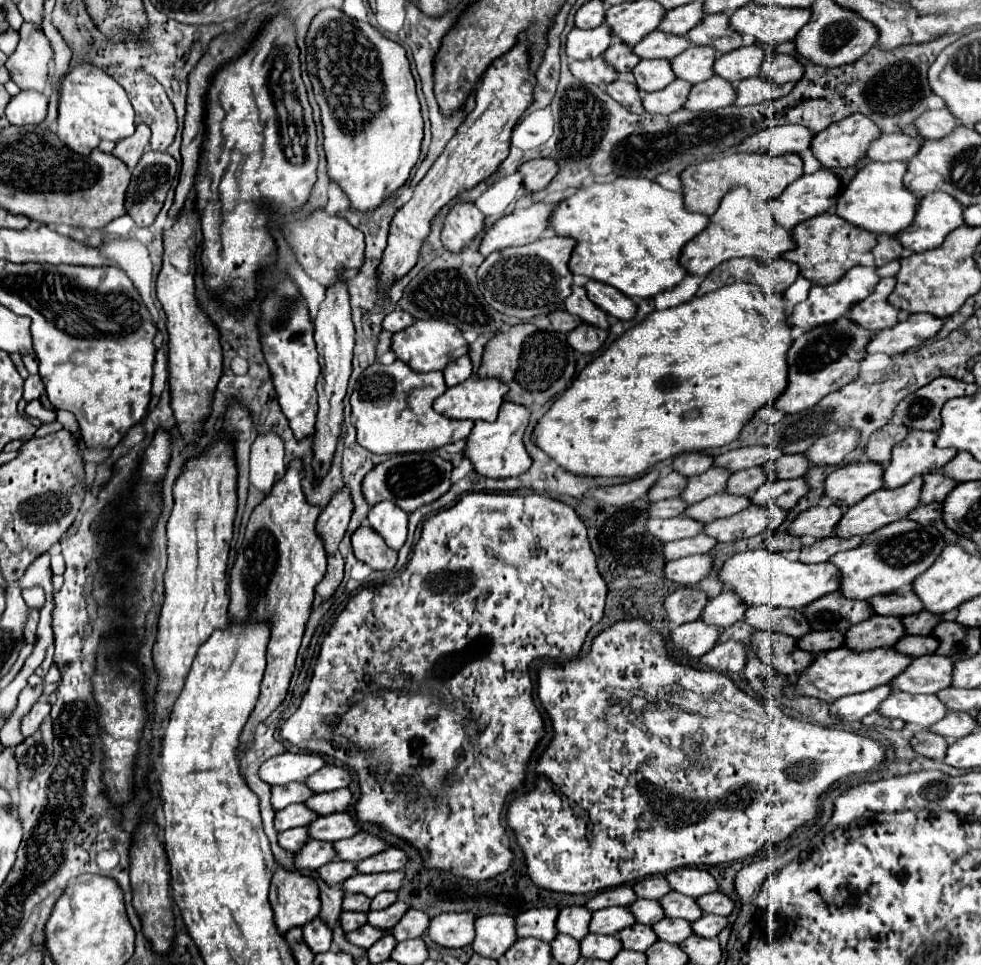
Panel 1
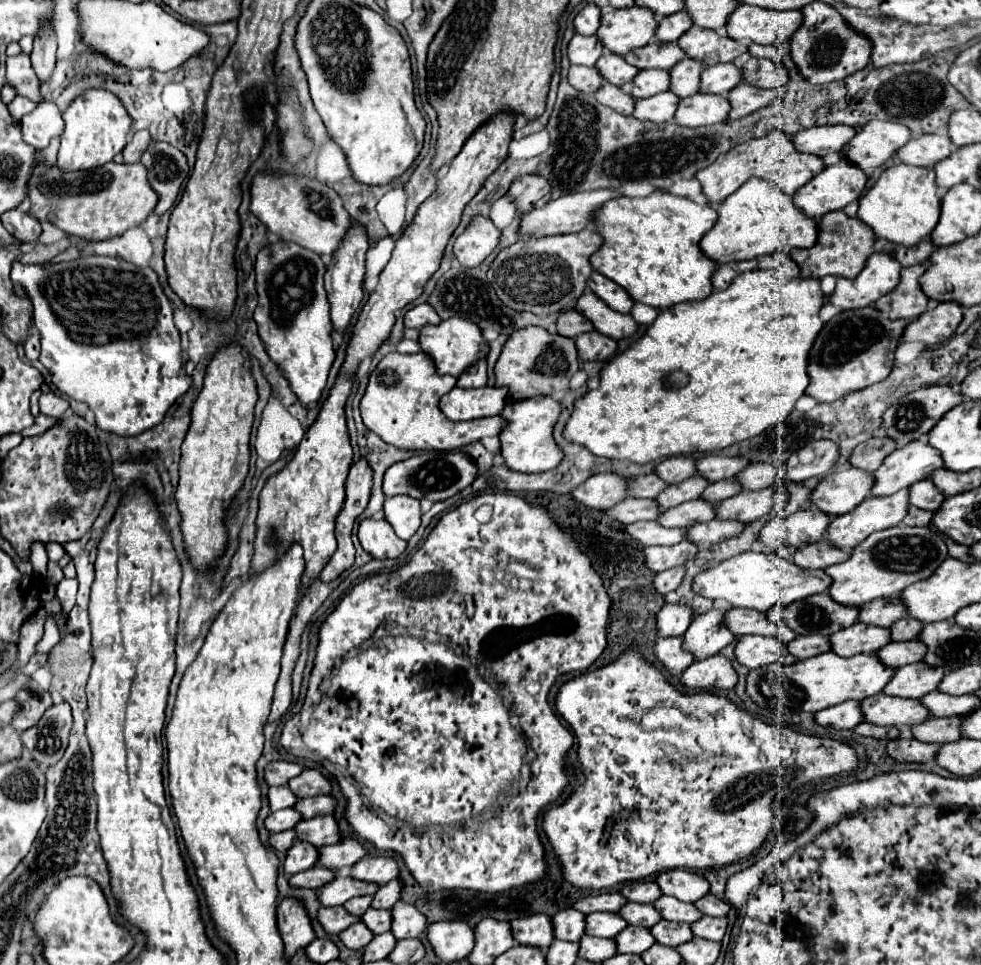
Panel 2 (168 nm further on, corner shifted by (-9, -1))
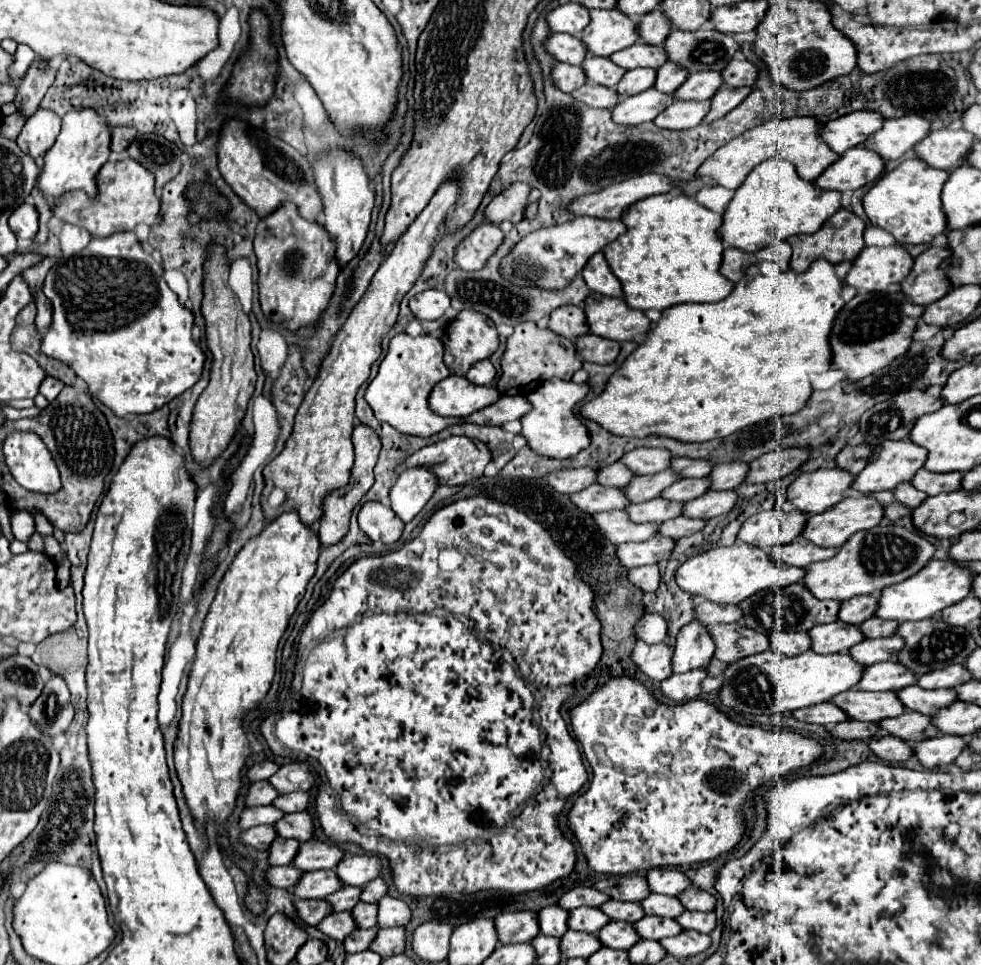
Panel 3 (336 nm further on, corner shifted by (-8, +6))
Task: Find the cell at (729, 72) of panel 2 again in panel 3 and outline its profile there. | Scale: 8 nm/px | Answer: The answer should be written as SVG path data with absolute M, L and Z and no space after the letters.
M699 71L687 77L687 81L673 93L673 99L687 101L705 101L711 99L721 87L721 73L717 71Z

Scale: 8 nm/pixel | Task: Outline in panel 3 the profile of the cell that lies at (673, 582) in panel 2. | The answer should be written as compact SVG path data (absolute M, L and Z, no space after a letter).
M657 565L633 567L633 569L629 569L627 579L629 579L629 583L633 583L635 587L639 587L643 593L655 591L655 589L657 589L657 583L659 583L659 571L657 571Z

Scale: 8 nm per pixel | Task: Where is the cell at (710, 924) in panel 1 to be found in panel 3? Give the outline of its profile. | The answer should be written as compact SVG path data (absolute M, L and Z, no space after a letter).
M683 911L683 915L679 915L675 919L683 929L695 929L699 933L711 933L715 927L715 913L707 911Z

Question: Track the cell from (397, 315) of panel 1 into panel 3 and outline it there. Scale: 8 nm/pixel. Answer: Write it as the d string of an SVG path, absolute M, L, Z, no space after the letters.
M439 289L421 291L409 301L409 307L415 313L415 317L425 319L425 321L435 321L435 319L443 317L443 313L449 309L449 305L451 305L449 295Z

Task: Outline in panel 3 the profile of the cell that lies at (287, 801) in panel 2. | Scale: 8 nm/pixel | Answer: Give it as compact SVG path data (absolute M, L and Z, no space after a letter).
M259 781L259 783L251 783L247 795L245 795L245 805L247 807L255 807L255 805L271 805L273 799L279 793L273 791L273 787L269 787L267 781Z

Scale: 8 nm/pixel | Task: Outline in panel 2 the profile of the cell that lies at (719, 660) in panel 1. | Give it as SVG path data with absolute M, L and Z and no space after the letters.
M714 654L700 662L692 662L692 666L686 668L680 680L690 690L706 690L706 688L726 690L726 688L736 686L738 674L726 656Z

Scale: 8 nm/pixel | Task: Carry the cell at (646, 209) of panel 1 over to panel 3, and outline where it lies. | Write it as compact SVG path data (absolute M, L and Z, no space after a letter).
M669 193L635 203L621 221L627 225L627 233L609 243L603 253L621 281L625 303L631 309L663 311L679 303L711 303L733 291L735 285L719 273L723 259L719 213L683 193Z

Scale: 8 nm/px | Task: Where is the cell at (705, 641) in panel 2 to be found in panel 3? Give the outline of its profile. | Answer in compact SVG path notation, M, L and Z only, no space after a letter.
M699 623L685 625L675 643L671 667L673 673L687 673L693 669L705 669L713 657L713 643L709 643L709 635L705 635L705 627Z

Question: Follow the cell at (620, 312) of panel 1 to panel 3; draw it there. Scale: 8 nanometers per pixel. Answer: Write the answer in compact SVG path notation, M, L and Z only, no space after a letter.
M595 253L583 267L581 275L591 291L607 295L607 297L621 297L619 279L615 279L615 275L611 275L611 269L609 269L603 253Z

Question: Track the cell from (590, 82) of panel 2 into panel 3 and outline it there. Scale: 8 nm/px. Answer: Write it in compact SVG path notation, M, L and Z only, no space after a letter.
M555 63L551 69L551 79L555 83L557 89L561 89L563 93L571 93L577 87L585 85L585 73L581 71L581 67L575 65L565 65L565 63Z

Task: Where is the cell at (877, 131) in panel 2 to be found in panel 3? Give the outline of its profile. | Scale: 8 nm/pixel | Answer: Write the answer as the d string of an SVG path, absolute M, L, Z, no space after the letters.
M905 115L901 119L887 119L885 127L871 135L867 147L877 151L883 159L899 159L929 135L931 123L919 115Z

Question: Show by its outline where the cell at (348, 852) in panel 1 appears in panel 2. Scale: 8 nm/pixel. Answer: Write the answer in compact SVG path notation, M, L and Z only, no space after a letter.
M344 838L338 844L332 846L322 846L320 848L320 862L322 866L330 870L340 870L340 868L350 868L358 860L362 860L368 854L368 850L358 842L356 838Z

